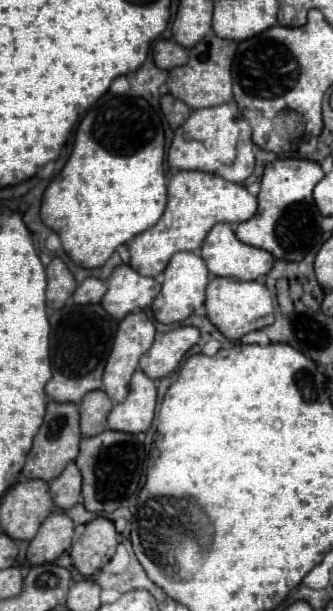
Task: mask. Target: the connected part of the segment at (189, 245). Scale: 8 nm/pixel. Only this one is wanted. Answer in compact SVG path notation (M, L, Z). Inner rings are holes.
M179 171L169 179L167 191L167 207L157 225L139 233L129 243L129 265L145 277L157 277L175 253L197 251L215 223L241 223L257 213L257 199L249 195L243 185L225 181L223 177L213 173Z

